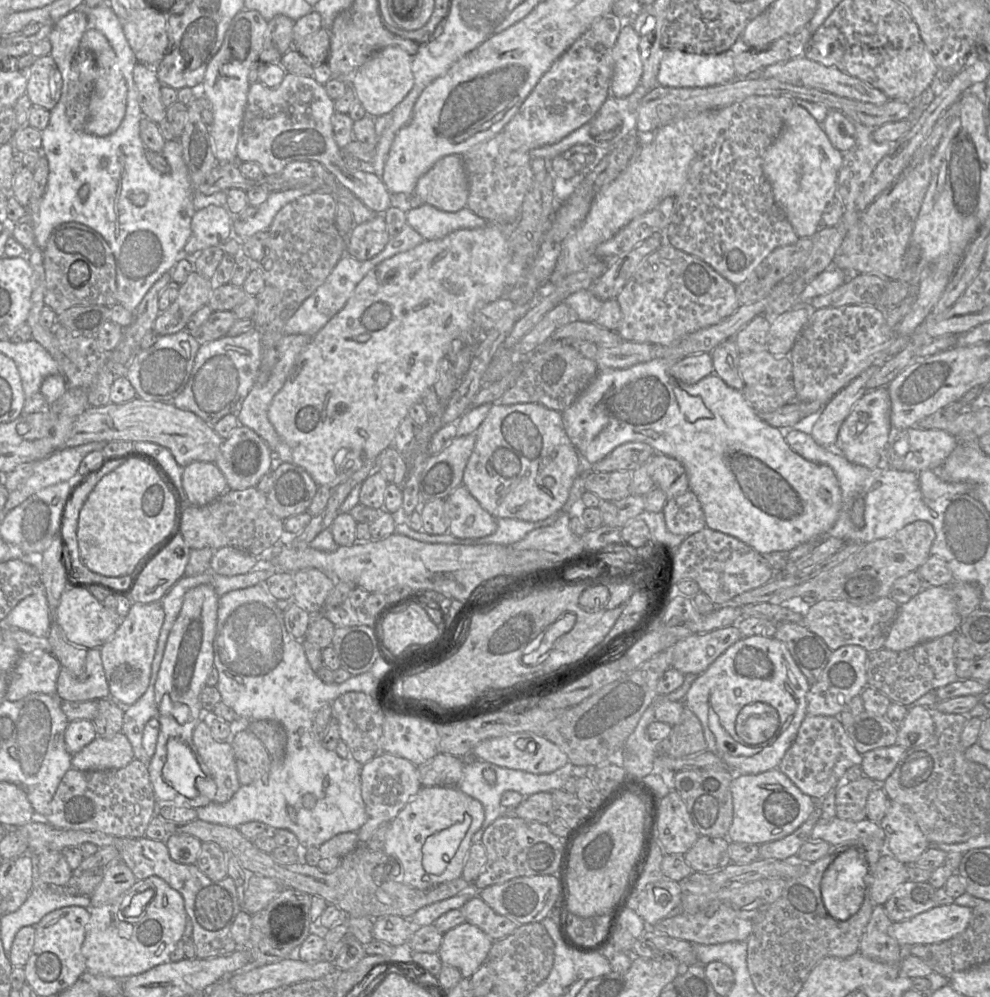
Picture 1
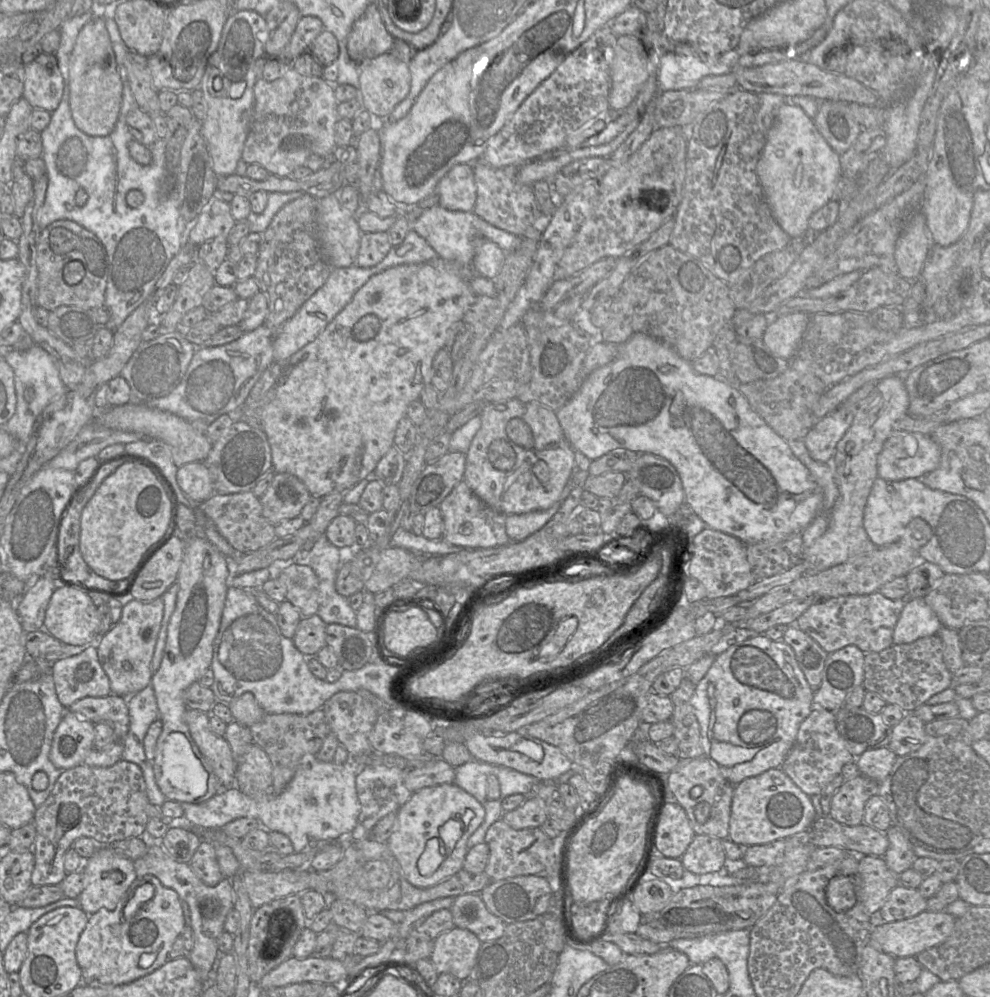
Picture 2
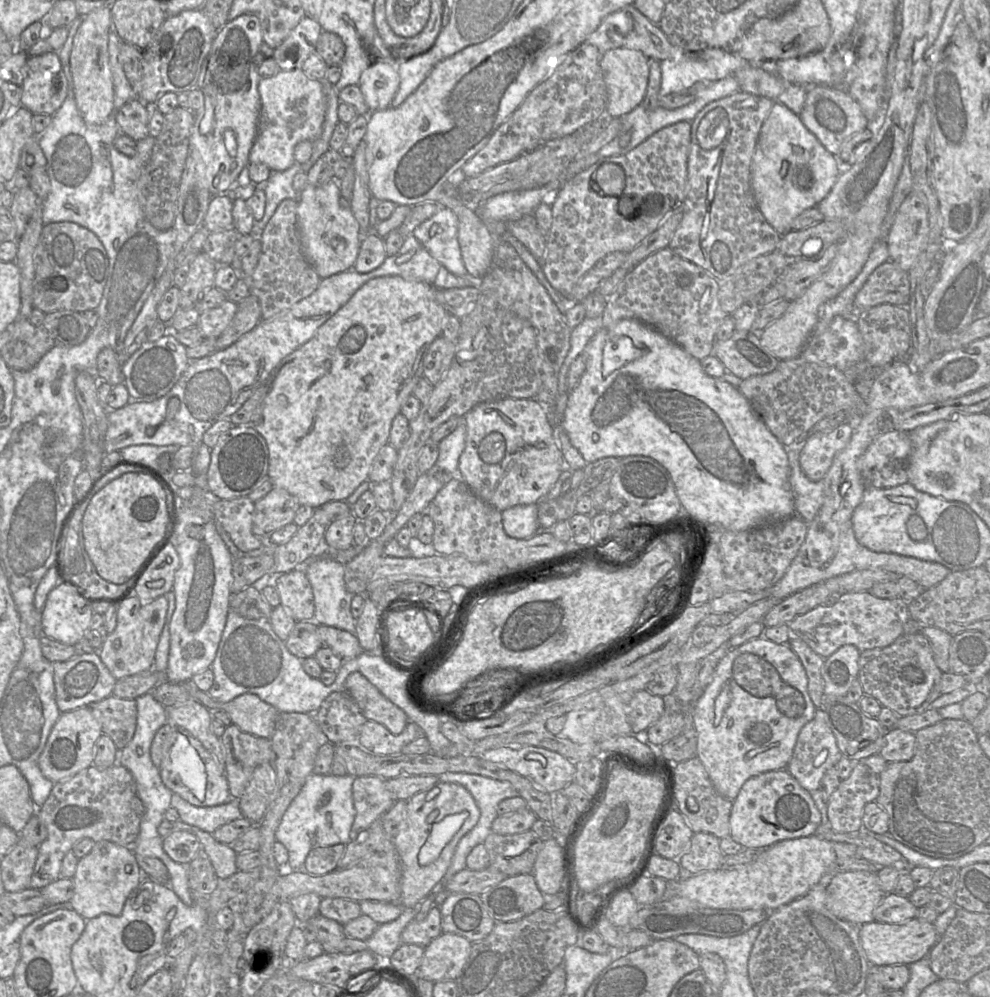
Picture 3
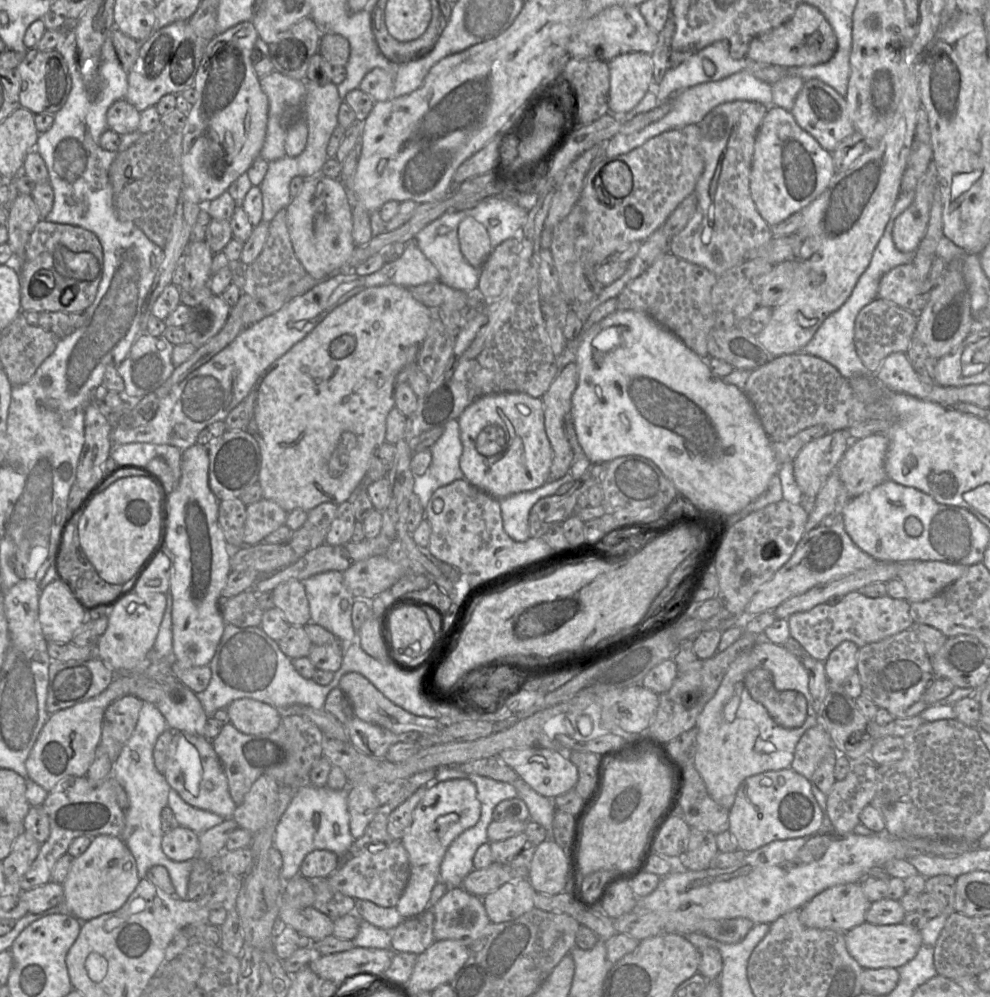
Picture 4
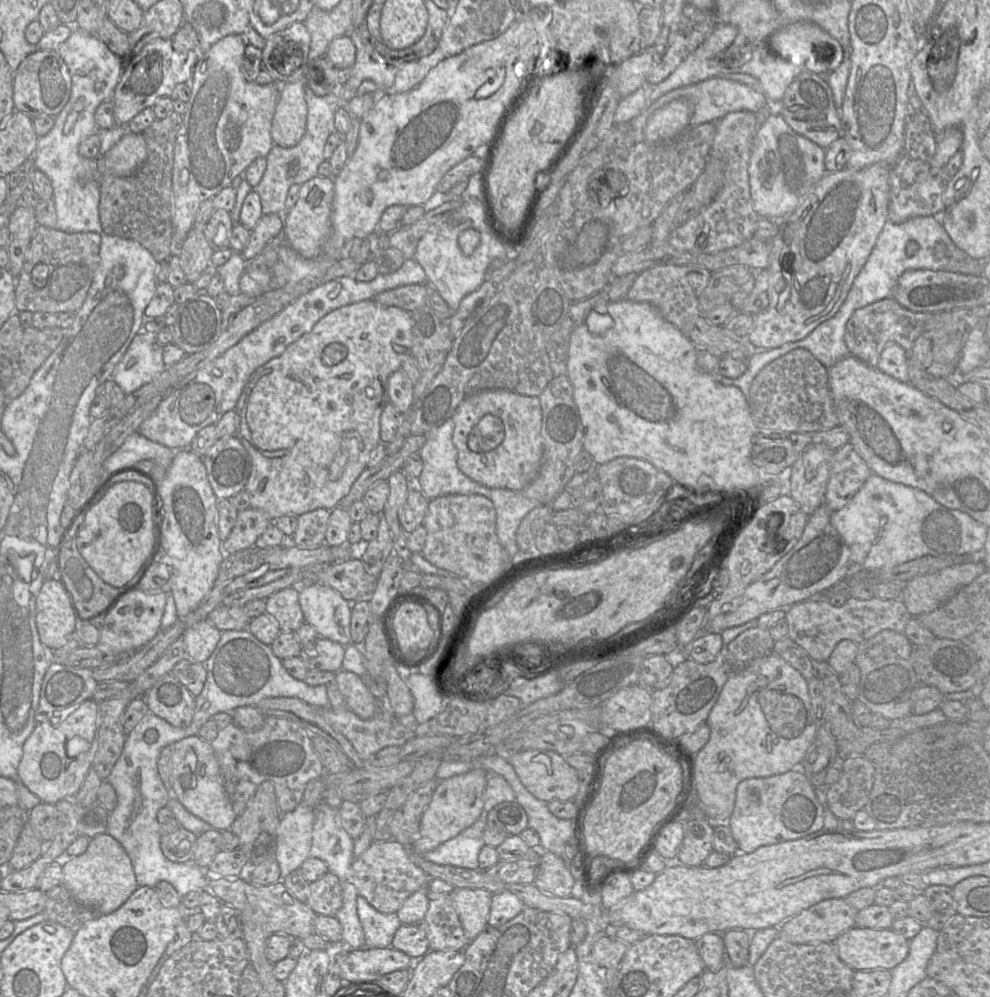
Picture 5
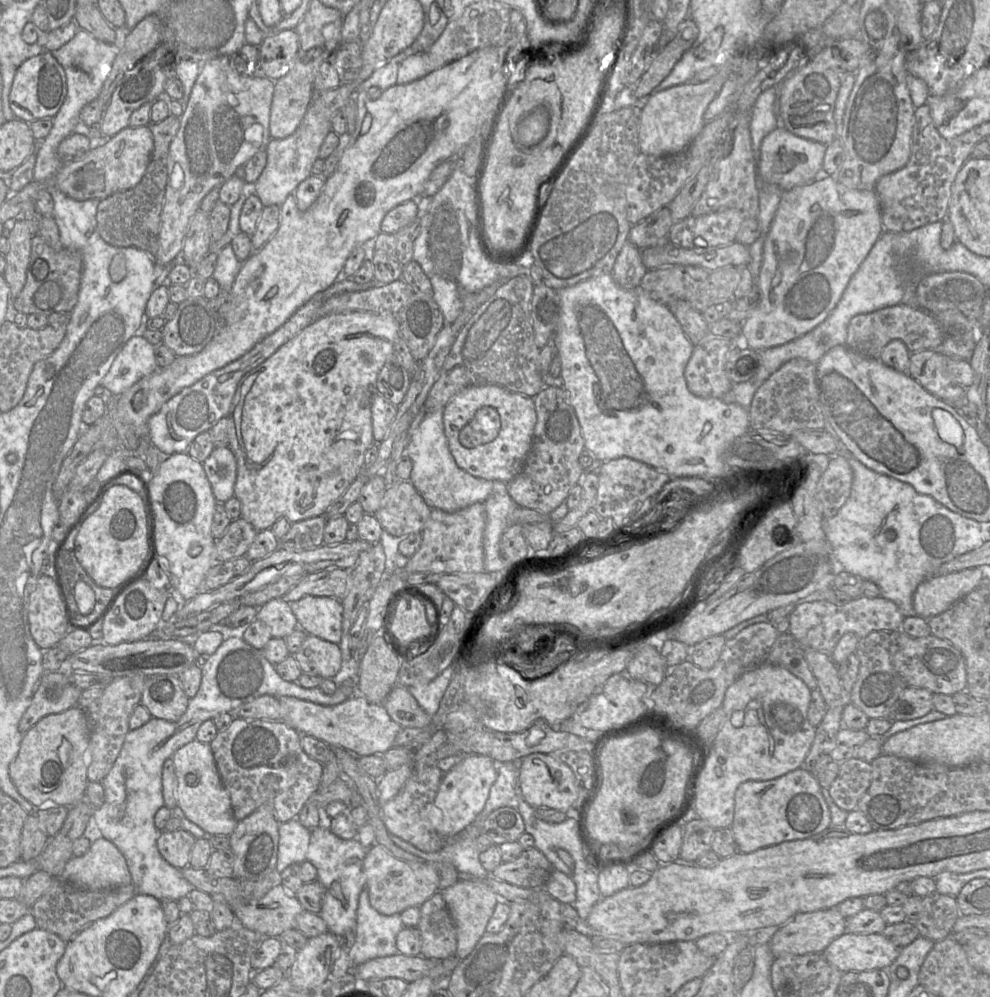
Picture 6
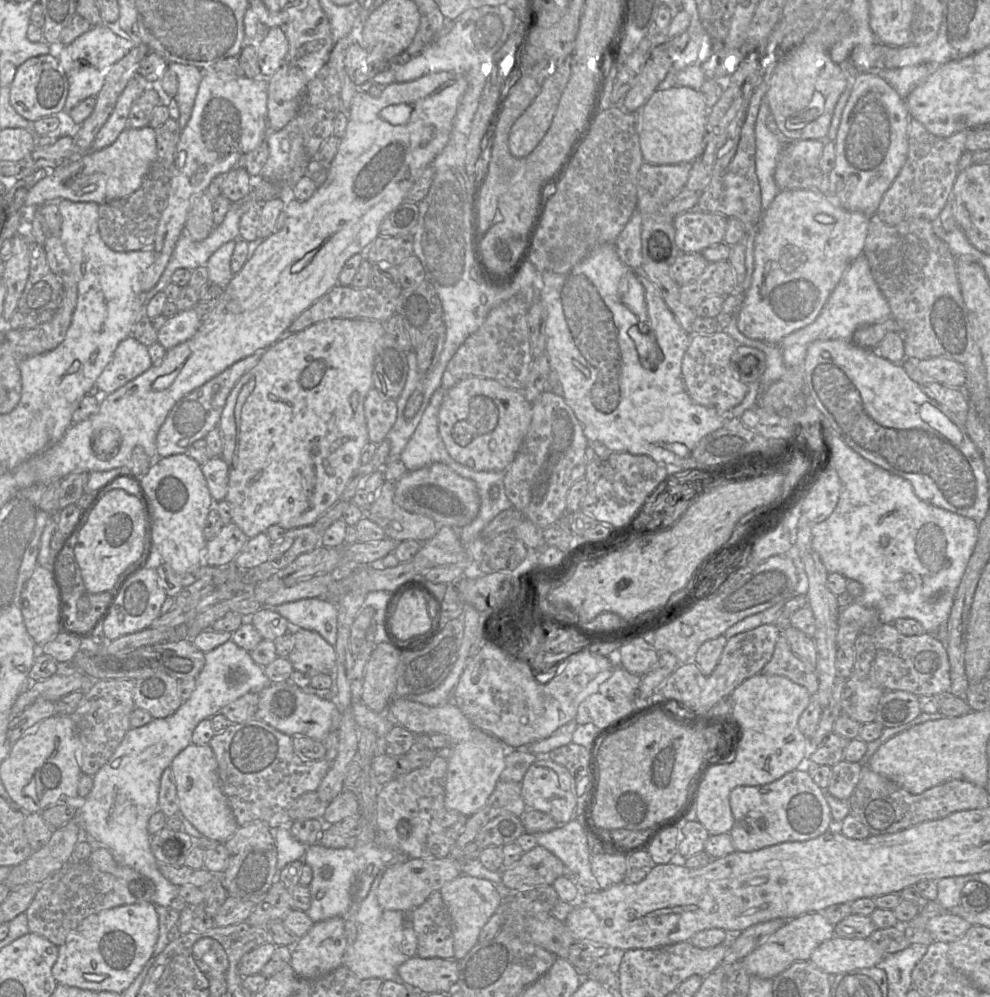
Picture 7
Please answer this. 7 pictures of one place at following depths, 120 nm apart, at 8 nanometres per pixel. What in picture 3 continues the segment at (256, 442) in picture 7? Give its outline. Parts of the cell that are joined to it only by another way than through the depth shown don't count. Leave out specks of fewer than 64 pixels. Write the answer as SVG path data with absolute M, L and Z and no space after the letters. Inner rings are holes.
M399 276L377 277L361 286L350 300L330 319L319 327L315 335L300 348L285 357L270 373L266 383L266 393L255 409L250 425L265 439L268 448L268 478L274 487L282 488L294 496L300 505L320 508L330 501L346 499L364 481L373 461L382 447L389 443L392 422L407 398L413 394L418 380L424 376L423 360L432 342L443 331L443 321L449 314L437 301L434 285L407 281Z

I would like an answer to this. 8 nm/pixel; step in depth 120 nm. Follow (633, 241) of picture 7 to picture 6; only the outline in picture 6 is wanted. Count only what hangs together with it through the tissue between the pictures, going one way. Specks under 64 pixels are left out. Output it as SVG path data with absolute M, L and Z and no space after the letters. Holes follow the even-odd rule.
M627 240L612 269L614 281L624 289L632 289L640 285L647 271L641 260L641 250Z

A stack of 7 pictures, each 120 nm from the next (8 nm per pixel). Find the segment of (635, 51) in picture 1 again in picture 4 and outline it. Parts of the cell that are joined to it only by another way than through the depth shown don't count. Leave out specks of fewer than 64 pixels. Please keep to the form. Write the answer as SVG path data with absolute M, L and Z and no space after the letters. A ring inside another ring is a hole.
M644 52L619 55L609 62L608 113L625 115L652 87L652 56Z

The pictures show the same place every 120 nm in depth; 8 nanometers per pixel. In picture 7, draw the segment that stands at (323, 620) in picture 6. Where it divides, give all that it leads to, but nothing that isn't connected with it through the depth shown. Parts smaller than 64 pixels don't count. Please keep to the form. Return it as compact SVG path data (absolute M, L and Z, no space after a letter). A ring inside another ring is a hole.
M304 598L297 601L283 603L278 606L262 606L269 607L282 615L288 620L291 627L294 629L306 629L319 633L329 644L335 646L337 640L337 619L338 619L338 608L337 604L326 598Z

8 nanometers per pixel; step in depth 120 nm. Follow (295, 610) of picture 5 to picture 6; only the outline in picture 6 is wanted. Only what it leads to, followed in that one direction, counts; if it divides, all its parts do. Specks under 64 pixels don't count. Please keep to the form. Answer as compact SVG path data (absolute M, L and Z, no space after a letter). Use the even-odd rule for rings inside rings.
M275 598L258 608L257 619L265 623L273 638L285 638L298 628L290 603L283 598Z

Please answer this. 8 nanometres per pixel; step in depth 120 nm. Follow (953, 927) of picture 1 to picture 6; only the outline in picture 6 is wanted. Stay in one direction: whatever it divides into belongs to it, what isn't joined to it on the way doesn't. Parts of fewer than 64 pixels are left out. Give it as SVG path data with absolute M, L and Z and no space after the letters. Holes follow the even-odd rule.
M844 933L825 948L822 956L843 973L861 972L886 969L900 949L882 933Z

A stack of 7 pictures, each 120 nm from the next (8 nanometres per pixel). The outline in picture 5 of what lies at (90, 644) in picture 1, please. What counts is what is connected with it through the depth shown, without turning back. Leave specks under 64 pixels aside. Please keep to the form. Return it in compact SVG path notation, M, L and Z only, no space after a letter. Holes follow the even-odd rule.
M56 579L45 580L36 598L36 626L40 641L51 650L63 646L77 629L67 595Z

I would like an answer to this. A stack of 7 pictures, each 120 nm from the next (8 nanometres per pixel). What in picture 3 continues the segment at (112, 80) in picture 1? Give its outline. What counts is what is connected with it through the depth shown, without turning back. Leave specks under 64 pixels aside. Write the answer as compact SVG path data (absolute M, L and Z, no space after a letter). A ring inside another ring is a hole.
M101 7L87 14L78 28L70 54L70 69L73 78L75 101L83 120L89 125L101 125L115 112L114 88L109 62L108 38L110 31L115 31L111 19L111 7Z

